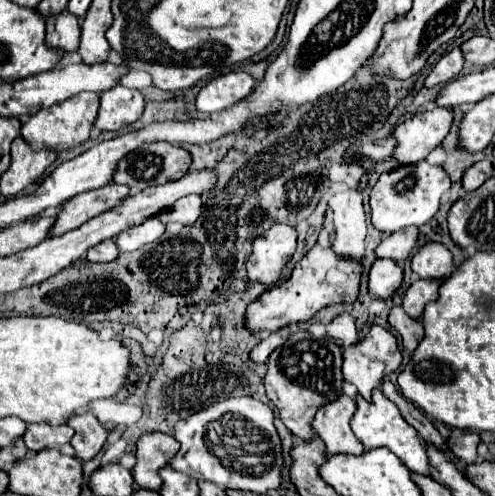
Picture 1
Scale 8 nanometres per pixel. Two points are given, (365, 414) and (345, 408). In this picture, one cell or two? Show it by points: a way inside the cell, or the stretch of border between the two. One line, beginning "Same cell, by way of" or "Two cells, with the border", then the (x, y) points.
Two cells, with the border (355, 399), (357, 409), (351, 420), (351, 428), (356, 437), (364, 444), (365, 451)

